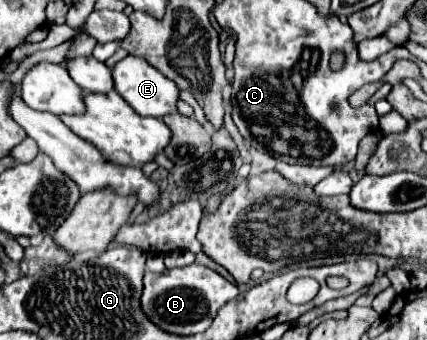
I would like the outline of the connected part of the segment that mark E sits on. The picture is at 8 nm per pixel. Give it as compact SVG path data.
M126 56L120 60L114 70L114 88L116 92L142 116L152 116L152 118L164 118L166 114L178 112L176 104L180 100L180 90L170 78L166 78L158 68L150 66L146 60L136 58L136 56Z

